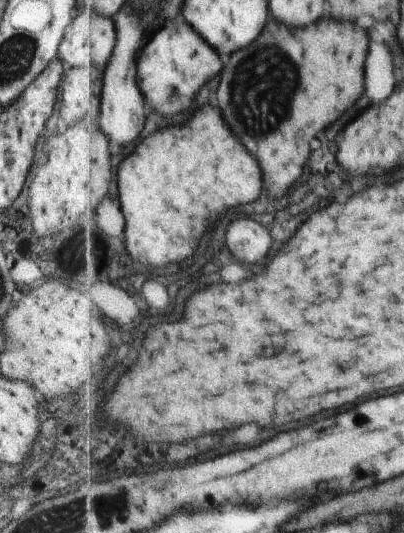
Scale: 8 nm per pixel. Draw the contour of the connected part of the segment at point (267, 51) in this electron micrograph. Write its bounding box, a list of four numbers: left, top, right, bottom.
[218,18,368,198]

